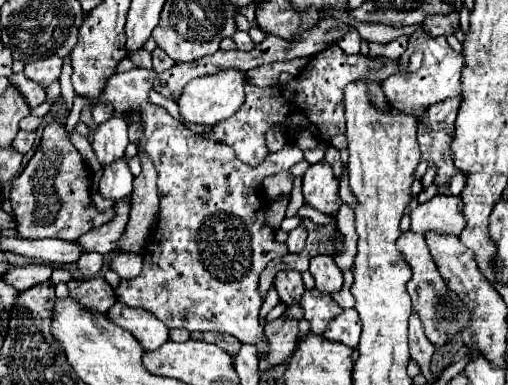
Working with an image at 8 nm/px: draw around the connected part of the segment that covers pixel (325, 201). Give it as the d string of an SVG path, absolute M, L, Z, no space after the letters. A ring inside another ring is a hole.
M328 162L308 166L304 174L302 190L306 204L320 210L322 214L334 216L342 206L342 200L338 196L338 180L334 176L332 166L328 166Z

